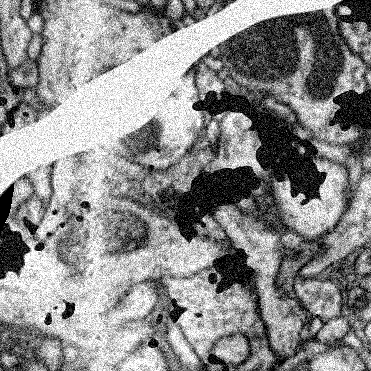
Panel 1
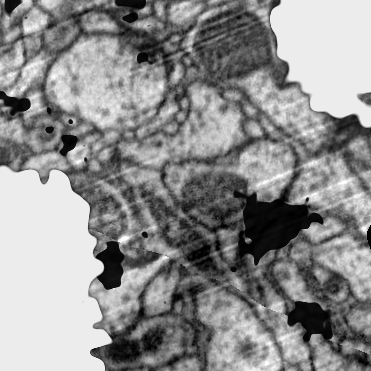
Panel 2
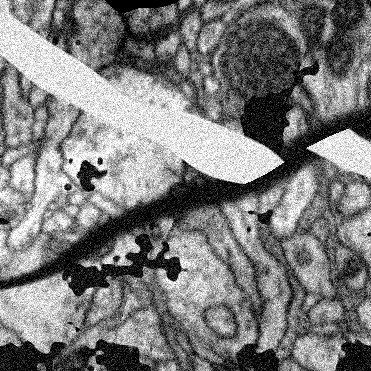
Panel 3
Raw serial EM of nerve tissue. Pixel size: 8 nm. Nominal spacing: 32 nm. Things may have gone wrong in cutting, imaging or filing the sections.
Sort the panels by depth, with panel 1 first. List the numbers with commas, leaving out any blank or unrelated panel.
1, 3, 2

